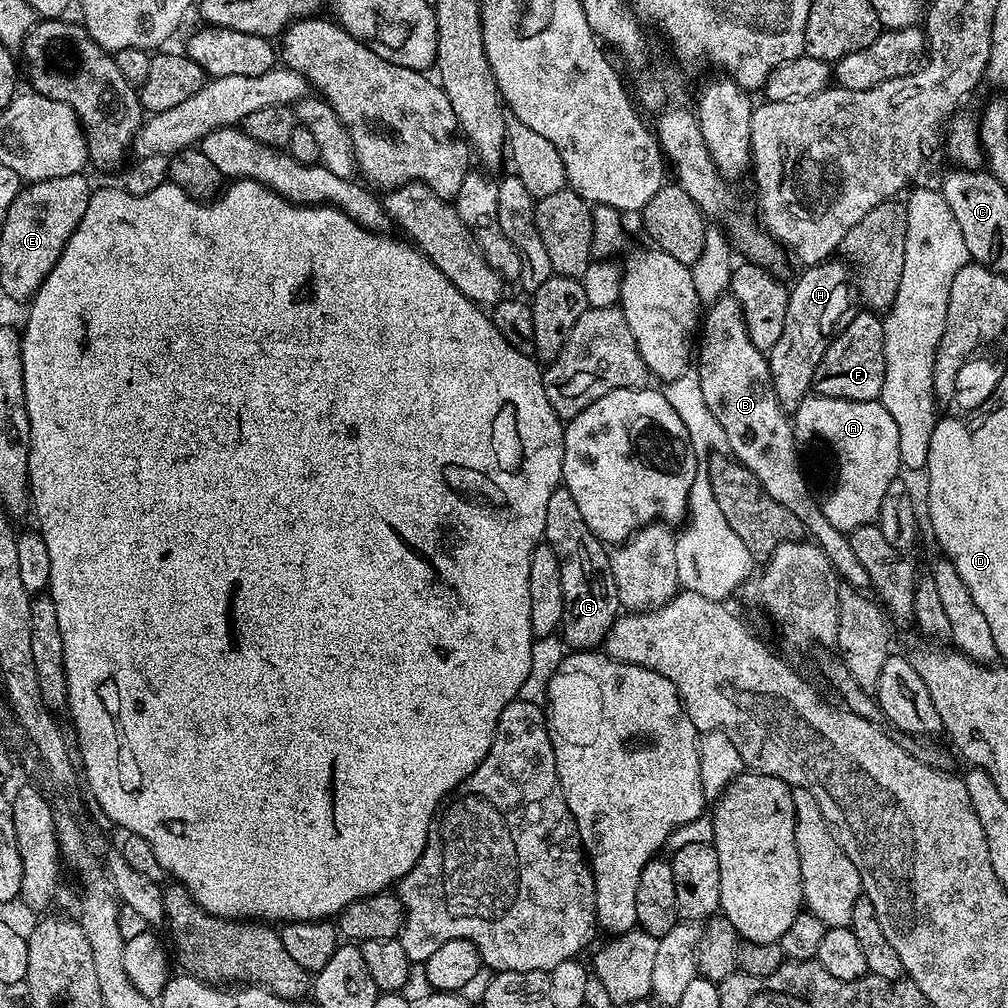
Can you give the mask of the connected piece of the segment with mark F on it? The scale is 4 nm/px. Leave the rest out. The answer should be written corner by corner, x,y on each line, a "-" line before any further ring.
861,311
837,331
826,354
822,354
822,362
818,362
818,370
812,379
815,395
843,400
875,400
879,397
884,381
884,322
875,311

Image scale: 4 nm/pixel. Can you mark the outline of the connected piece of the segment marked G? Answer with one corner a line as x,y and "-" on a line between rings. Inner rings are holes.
561,486
554,490
554,494
550,494
543,539
554,550
560,563
564,599
562,633
565,642
572,650
599,649
612,629
612,623
621,615
622,605
608,561
609,549
604,541
593,534
590,526
586,526
578,505
574,503
574,494
570,494
568,488

